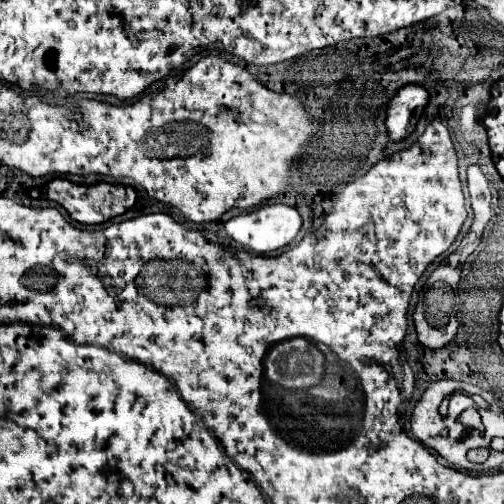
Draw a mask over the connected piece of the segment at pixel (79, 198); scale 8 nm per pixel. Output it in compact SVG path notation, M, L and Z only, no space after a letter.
M56 178L56 204L60 204L72 220L80 224L102 224L114 216L124 214L130 210L136 202L136 188L122 186L122 184L108 184L108 182L96 182L96 184L76 184L66 178Z

